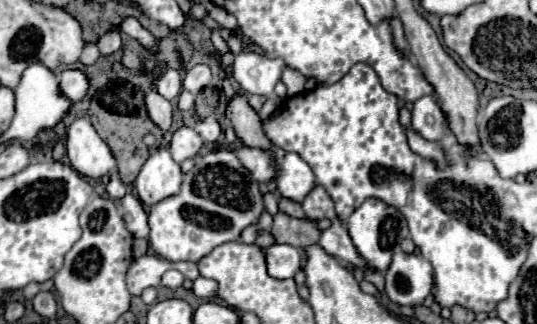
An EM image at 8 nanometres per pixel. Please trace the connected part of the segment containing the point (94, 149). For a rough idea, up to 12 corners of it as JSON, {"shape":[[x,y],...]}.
{"shape":[[88,118],[66,130],[70,166],[88,178],[116,168]]}

